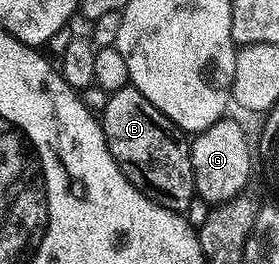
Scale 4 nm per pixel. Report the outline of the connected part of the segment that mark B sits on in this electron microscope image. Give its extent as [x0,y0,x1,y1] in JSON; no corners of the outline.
[99,84,195,212]

